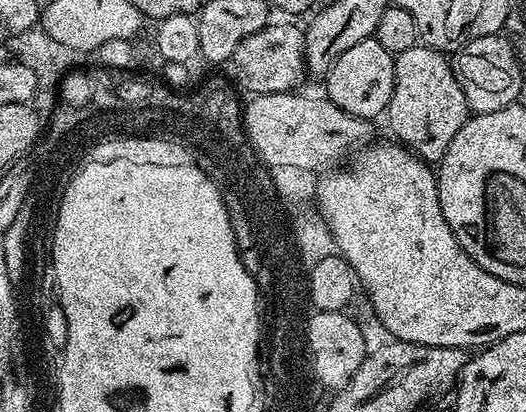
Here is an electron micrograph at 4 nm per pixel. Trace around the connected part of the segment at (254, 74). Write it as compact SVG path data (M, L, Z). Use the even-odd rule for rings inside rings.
M287 21L291 23L275 23L268 22L267 26L261 28L257 33L253 33L253 37L245 37L245 41L241 41L241 45L237 45L235 50L235 58L233 66L235 66L235 75L239 78L238 86L245 90L251 91L252 96L268 95L269 93L281 93L282 91L294 92L295 87L302 79L305 79L305 34L302 26L298 27L298 22Z

